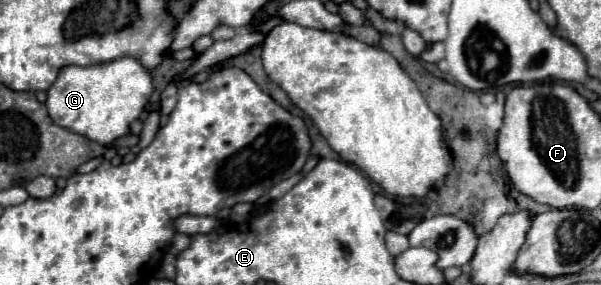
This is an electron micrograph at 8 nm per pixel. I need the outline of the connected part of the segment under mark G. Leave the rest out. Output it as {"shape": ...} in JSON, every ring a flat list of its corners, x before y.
{"shape":[[122,57,104,65,78,67,68,65,60,71,58,79,48,89,46,109,50,119,78,135,88,137,102,147,112,145,120,137,130,135,130,123,134,123,144,111,152,95,152,75,138,59]]}

